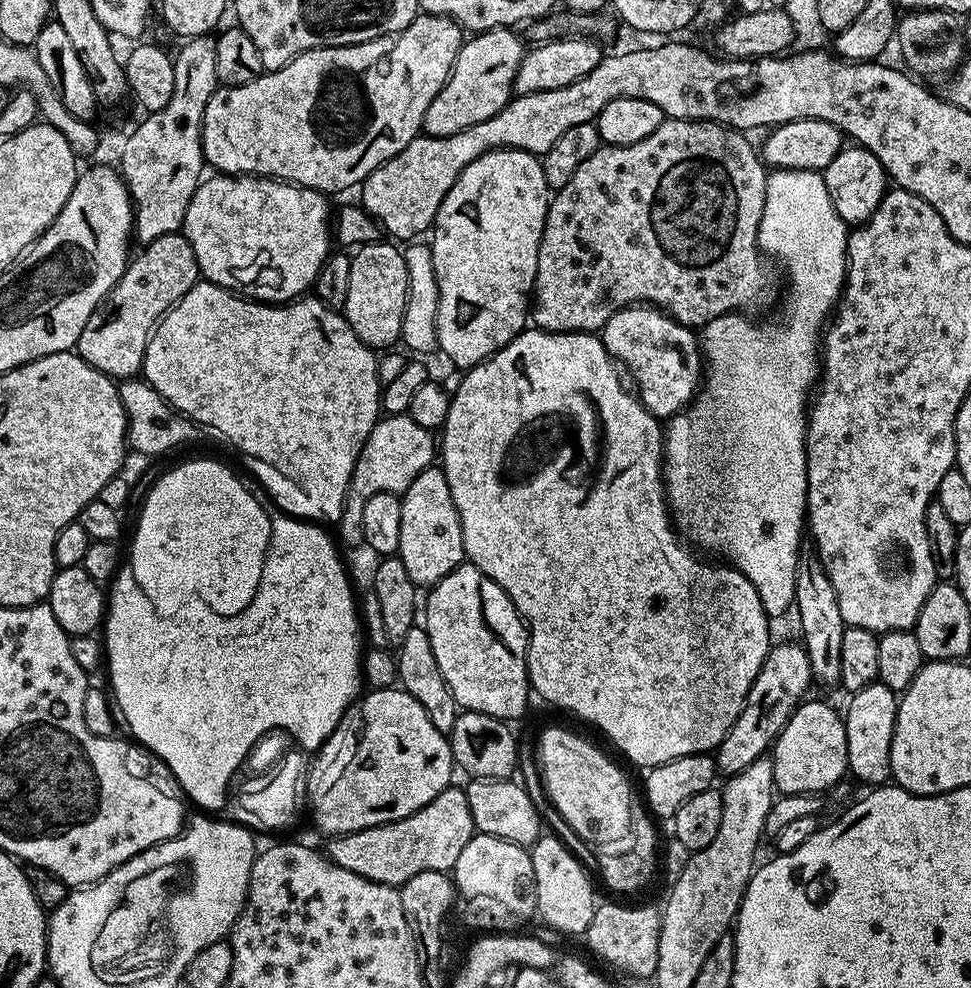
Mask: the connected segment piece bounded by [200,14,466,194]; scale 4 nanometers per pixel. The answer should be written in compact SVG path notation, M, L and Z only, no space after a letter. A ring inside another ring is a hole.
M417 14L414 22L406 26L406 30L393 32L390 36L379 36L370 42L338 46L337 48L315 48L309 52L295 56L286 66L273 72L254 78L254 82L246 82L237 88L217 87L216 93L206 102L204 121L202 122L202 146L204 159L209 169L225 176L266 176L274 180L287 180L290 184L300 184L303 188L312 188L316 192L333 194L343 188L355 189L373 170L382 166L394 154L398 154L415 136L421 135L426 118L426 110L430 110L430 102L442 90L442 86L452 73L456 55L466 39L465 29L449 16L429 16Z

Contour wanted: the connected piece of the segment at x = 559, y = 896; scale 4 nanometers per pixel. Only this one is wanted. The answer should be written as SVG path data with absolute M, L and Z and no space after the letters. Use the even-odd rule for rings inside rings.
M551 834L541 835L531 845L532 861L534 862L534 882L536 883L535 915L541 916L556 932L569 932L576 936L587 933L590 922L598 907L596 892L588 881L588 872L583 863L576 859L560 839Z

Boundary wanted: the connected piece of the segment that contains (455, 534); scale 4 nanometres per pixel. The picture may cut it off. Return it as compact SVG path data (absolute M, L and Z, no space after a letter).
M431 466L422 470L403 492L400 505L402 538L398 555L402 566L406 566L406 574L410 574L416 585L436 584L458 565L465 563L462 526L443 467Z

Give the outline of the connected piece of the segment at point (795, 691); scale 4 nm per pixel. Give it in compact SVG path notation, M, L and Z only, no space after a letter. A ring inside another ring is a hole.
M803 643L769 647L766 662L762 662L762 670L758 670L758 678L754 678L750 694L746 694L746 702L734 726L730 726L726 738L722 738L722 742L714 749L717 769L725 777L733 776L746 770L750 762L765 755L776 743L788 719L796 713L796 708L809 695L808 687L811 684L814 684L814 677Z

